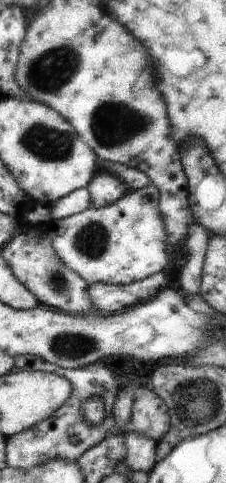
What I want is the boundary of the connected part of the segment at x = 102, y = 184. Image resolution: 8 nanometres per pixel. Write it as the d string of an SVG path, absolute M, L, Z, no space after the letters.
M108 171L96 174L87 188L94 208L114 204L130 191L126 182Z

